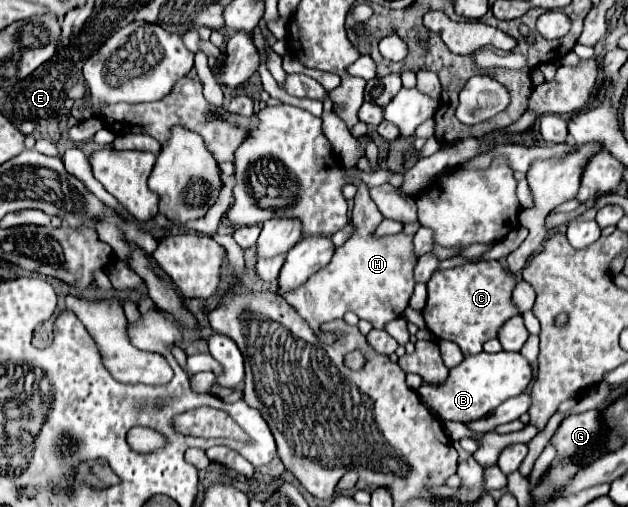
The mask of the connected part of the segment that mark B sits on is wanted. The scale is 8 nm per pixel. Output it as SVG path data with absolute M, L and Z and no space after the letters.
M481 351L477 355L465 357L457 367L453 367L445 383L439 385L423 383L417 389L417 395L421 397L425 407L441 421L471 423L485 417L489 411L501 405L501 401L523 393L529 381L531 381L531 367L519 353L499 351L495 355L489 355Z

